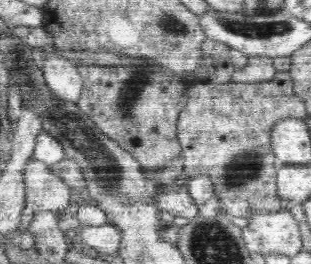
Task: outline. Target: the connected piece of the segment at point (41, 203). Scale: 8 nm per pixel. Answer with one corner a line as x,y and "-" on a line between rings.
33,158
26,163
24,168
26,186
25,210
23,218
21,218
20,230
27,230
30,223
34,220
35,214
40,211
63,212
68,210
70,205
70,187
65,184
57,173
51,171
47,164
44,164
39,159

